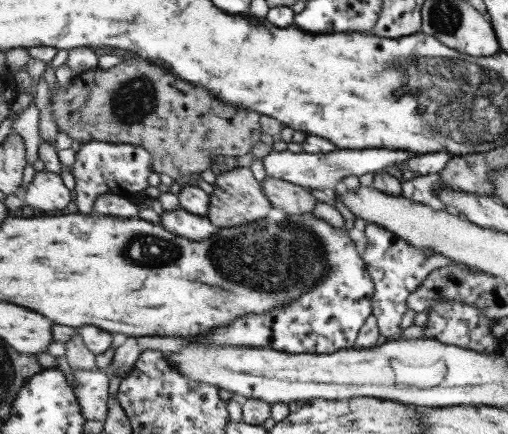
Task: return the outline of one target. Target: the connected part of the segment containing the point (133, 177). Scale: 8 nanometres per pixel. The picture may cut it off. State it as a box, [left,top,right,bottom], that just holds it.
[71,141,154,215]

